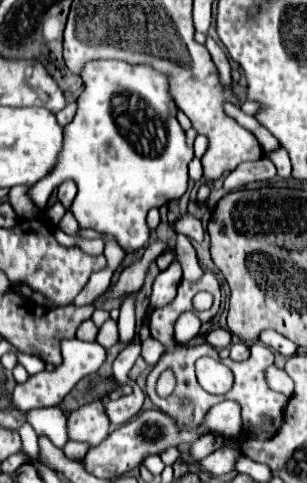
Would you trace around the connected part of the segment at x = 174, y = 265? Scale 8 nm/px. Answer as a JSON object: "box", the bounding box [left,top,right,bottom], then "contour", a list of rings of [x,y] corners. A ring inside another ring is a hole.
{"box":[151,262,181,308],"contour":[[[171,262],[171,266],[155,278],[153,294],[151,294],[151,308],[161,308],[163,304],[169,304],[177,292],[177,286],[181,282],[181,268],[179,262]]]}

